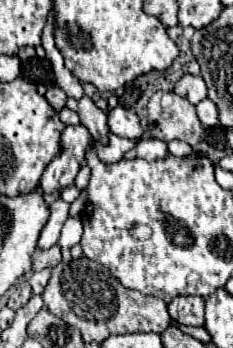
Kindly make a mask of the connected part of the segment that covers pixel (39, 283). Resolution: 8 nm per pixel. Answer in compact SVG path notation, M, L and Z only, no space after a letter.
M50 269L36 271L36 273L30 277L30 285L32 285L32 289L34 289L34 293L36 293L36 295L40 295L40 293L44 291L44 287L46 287L48 279L50 279Z

